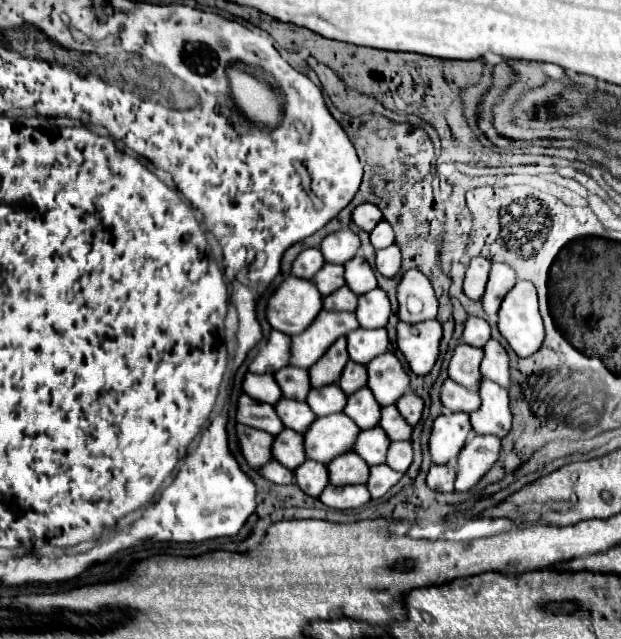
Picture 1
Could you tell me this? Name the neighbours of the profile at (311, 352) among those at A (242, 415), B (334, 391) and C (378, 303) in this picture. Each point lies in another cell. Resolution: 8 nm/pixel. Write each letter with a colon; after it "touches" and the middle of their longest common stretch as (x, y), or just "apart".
A: apart
B: apart
C: touches (357, 320)

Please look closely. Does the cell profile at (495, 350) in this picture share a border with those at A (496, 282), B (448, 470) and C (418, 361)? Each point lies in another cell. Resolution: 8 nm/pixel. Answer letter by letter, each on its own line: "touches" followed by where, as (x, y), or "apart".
A: apart
B: apart
C: apart

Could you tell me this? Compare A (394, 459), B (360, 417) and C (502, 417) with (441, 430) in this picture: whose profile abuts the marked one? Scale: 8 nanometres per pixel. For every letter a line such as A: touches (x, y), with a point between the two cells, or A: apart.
A: apart
B: apart
C: touches (470, 423)

